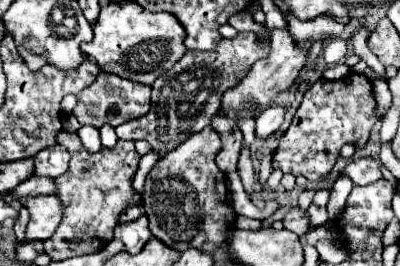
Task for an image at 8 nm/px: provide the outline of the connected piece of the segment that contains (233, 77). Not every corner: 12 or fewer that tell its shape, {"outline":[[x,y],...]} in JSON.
{"outline":[[256,33],[186,51],[152,85],[152,109],[116,127],[158,157],[218,111],[268,57]]}

